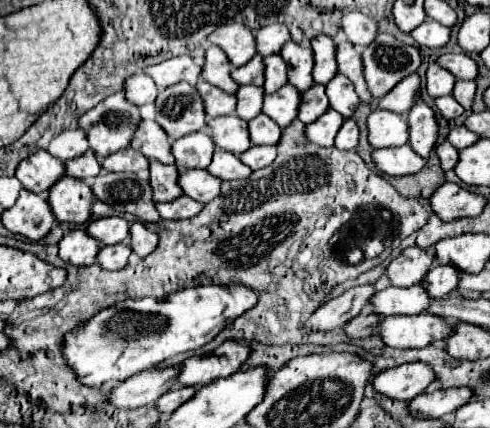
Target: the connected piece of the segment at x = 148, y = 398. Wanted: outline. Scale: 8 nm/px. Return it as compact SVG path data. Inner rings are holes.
M164 368L164 370L144 370L128 380L114 386L108 394L108 402L116 408L136 410L142 406L152 406L156 398L166 394L178 378L178 368Z

